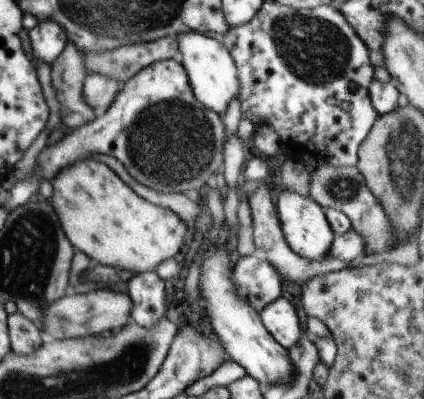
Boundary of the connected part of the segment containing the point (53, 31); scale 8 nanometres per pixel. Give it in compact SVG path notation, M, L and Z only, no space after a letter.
M52 19L40 21L34 28L29 30L28 36L34 58L38 61L44 61L48 65L51 65L62 53L67 39L64 29Z

